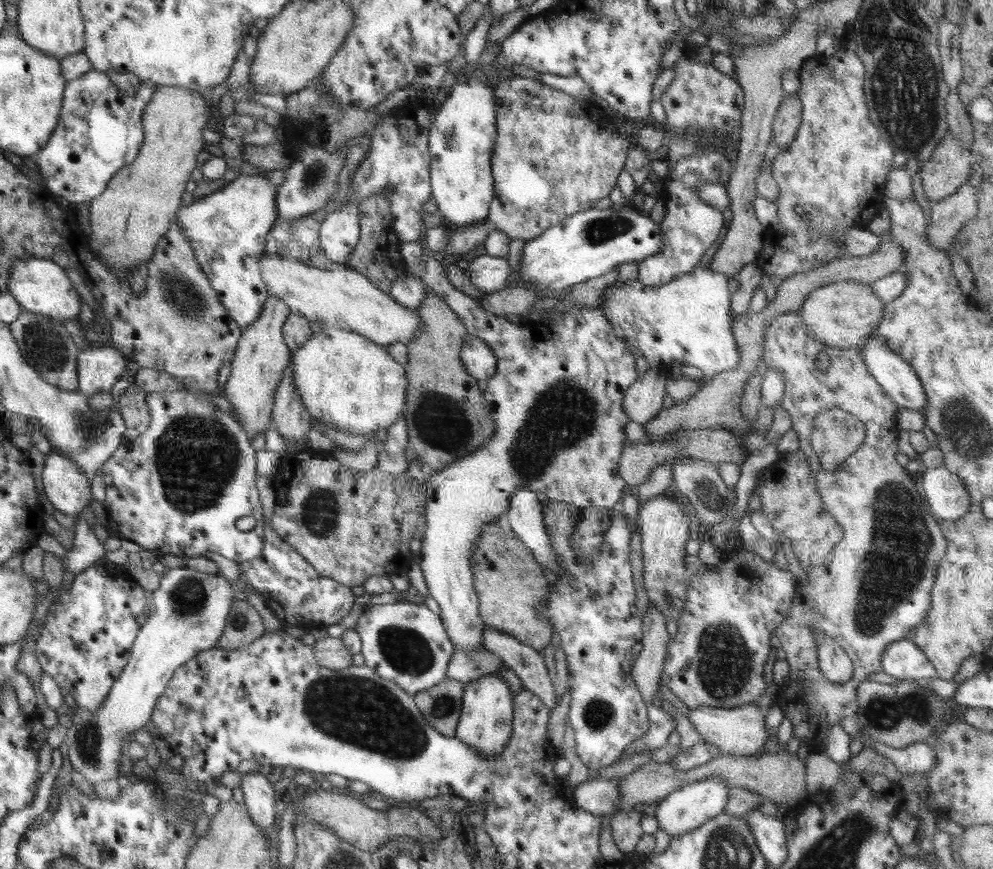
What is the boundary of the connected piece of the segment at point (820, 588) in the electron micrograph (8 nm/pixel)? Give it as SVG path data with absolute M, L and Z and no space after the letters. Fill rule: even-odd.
M799 309L777 316L765 333L763 360L766 366L778 368L785 380L784 394L780 405L792 420L792 427L798 434L799 448L806 456L811 470L816 474L816 486L823 500L823 508L829 512L842 527L843 537L836 543L830 560L819 567L806 569L806 580L797 580L795 595L787 617L779 624L773 634L778 637L782 650L786 652L789 674L785 684L779 689L774 703L782 709L784 718L792 723L793 736L800 740L801 747L808 754L822 753L824 741L830 727L841 724L840 718L855 717L857 713L857 689L861 682L870 675L883 672L881 656L886 647L904 639L908 632L923 623L931 603L931 590L937 576L937 568L942 556L947 551L947 540L940 525L928 513L924 501L911 481L910 473L896 461L899 446L898 431L895 421L899 405L872 378L867 371L859 348L837 348L814 341L806 323L799 317ZM819 354L825 354L830 360L830 367L825 371L817 368ZM831 408L842 408L853 414L865 424L865 439L841 467L835 471L825 471L818 455L811 445L816 415ZM819 628L828 635L850 657L853 664L852 679L846 682L834 682L822 675L817 661L817 647L814 645L812 629ZM818 718L826 726L806 726L807 720Z

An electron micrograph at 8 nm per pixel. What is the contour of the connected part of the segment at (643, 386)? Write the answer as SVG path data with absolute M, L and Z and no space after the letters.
M651 366L643 377L628 387L623 398L623 411L638 424L645 425L663 408L667 376Z

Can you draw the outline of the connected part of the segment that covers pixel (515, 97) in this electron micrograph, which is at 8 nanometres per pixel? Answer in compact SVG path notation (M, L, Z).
M514 75L512 78L504 79L498 84L493 84L491 89L495 98L497 139L491 158L494 197L490 204L488 219L494 229L504 232L511 241L514 239L532 240L532 238L542 235L542 232L546 232L548 228L561 224L568 216L573 216L576 212L591 209L597 201L610 196L609 192L617 186L618 175L624 168L628 149L633 144L626 140L622 133L618 132L606 110L597 106L593 100L588 101L570 96L568 93L556 90L540 81L520 75Z

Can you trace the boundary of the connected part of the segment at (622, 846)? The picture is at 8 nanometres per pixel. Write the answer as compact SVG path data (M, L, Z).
M632 809L620 810L610 818L608 822L610 834L621 851L634 851L640 836L644 834L641 828L641 818L642 814Z

